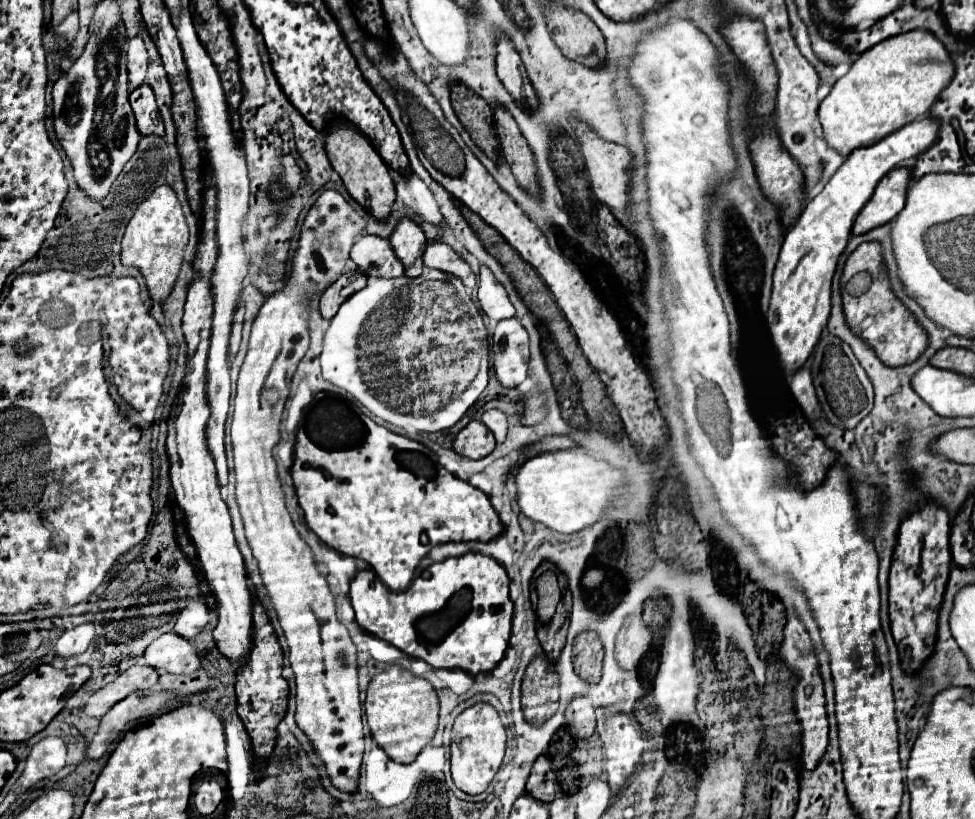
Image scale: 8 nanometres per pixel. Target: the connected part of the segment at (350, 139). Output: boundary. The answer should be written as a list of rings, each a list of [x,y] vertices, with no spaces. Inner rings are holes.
[[[347,122],[327,124],[329,126],[325,132],[327,158],[333,166],[333,170],[341,176],[351,198],[355,198],[373,216],[387,218],[391,212],[391,206],[395,202],[395,184],[393,184],[393,178],[389,176],[389,166],[381,160],[377,150],[357,128],[343,126],[343,124],[347,124]]]

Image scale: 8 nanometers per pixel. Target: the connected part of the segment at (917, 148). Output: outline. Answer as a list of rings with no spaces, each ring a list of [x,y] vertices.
[[[929,116],[903,126],[873,146],[853,150],[829,178],[825,188],[809,200],[795,226],[787,230],[773,274],[773,296],[767,314],[769,334],[787,370],[793,372],[805,364],[829,322],[831,280],[837,260],[849,242],[857,214],[873,196],[877,182],[903,160],[911,160],[929,150],[937,140],[937,134],[939,120]]]

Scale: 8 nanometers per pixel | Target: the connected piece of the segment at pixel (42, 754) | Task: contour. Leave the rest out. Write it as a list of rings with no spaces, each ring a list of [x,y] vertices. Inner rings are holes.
[[[49,736],[49,738],[43,738],[41,742],[37,742],[25,760],[25,770],[19,776],[15,790],[25,792],[35,782],[57,774],[65,766],[65,752],[67,752],[67,748],[65,748],[63,738]]]

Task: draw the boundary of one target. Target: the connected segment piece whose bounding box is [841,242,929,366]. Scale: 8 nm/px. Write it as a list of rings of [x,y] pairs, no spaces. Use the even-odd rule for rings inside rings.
[[[863,242],[847,258],[847,264],[845,264],[845,270],[843,270],[843,278],[841,278],[841,296],[843,296],[843,308],[845,308],[845,316],[847,316],[849,326],[853,328],[855,334],[865,338],[869,346],[873,346],[873,350],[877,352],[877,356],[881,358],[883,364],[889,364],[889,366],[911,364],[911,362],[915,362],[921,356],[921,352],[925,352],[925,344],[929,344],[929,338],[925,336],[925,330],[917,324],[917,318],[907,310],[907,306],[891,290],[889,276],[885,272],[885,264],[883,264],[883,258],[881,258],[881,244]],[[861,270],[867,270],[873,276],[873,284],[863,296],[851,296],[843,286],[847,284],[847,280],[855,272],[861,272]],[[867,316],[875,316],[875,322],[871,324],[871,328],[859,330],[859,324]]]

